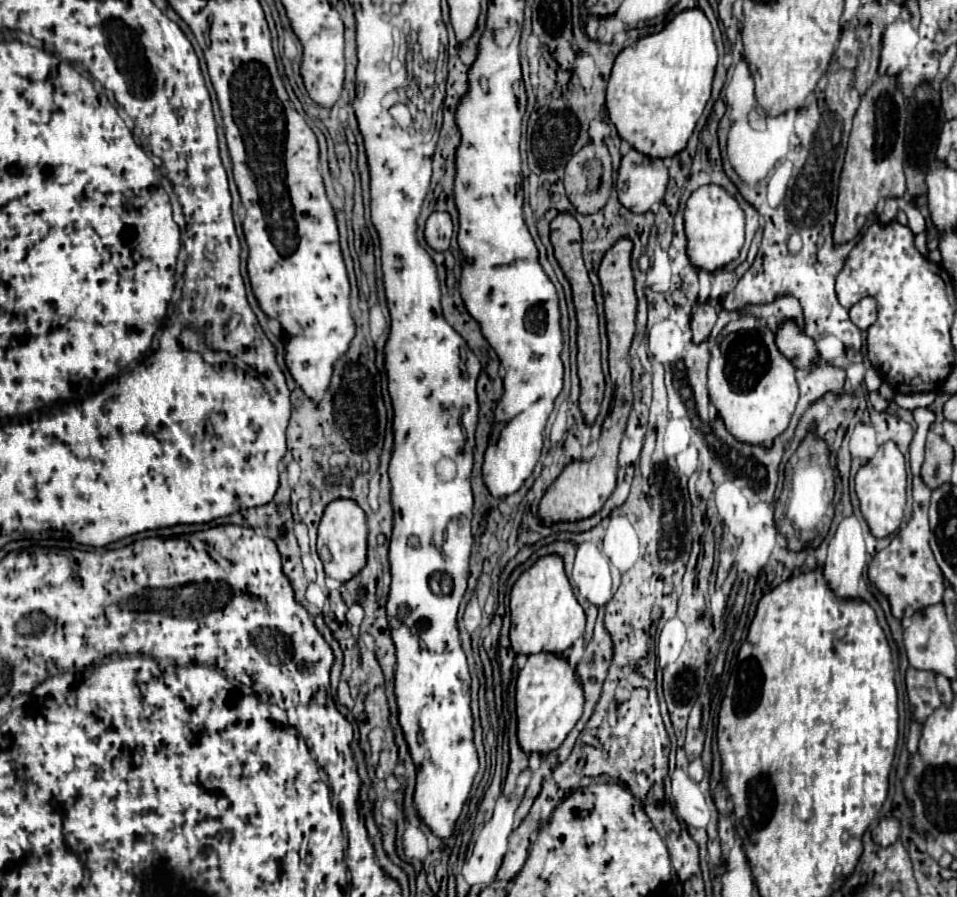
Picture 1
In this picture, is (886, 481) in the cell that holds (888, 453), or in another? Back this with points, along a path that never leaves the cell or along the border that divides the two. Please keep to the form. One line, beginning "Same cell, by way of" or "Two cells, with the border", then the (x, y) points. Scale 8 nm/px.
Same cell, by way of (885, 467)

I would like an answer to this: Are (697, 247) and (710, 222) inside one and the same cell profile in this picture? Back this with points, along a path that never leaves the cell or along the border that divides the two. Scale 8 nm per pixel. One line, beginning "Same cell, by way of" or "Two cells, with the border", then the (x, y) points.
Same cell, by way of (696, 234)

